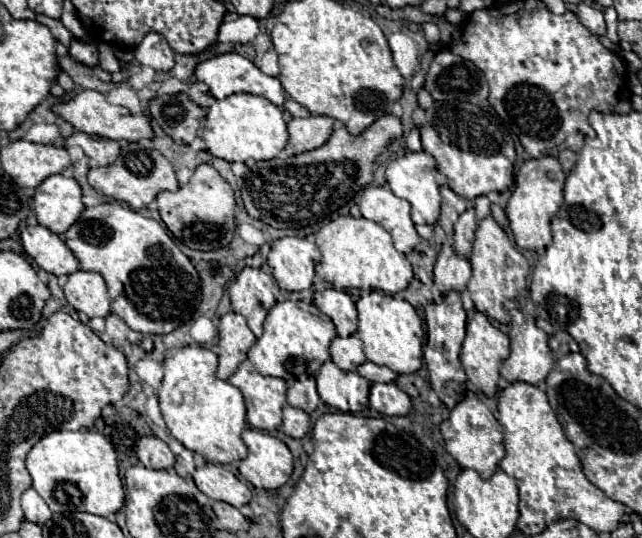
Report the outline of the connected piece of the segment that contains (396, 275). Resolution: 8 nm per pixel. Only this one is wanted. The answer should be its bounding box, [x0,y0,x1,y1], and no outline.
[315,215,413,293]

